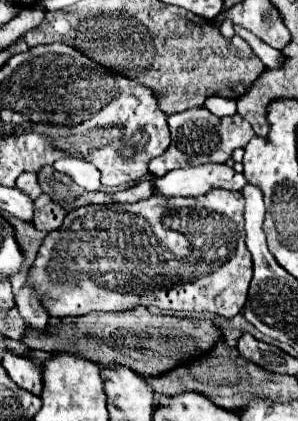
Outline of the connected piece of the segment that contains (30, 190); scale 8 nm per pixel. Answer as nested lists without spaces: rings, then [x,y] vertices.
[[[22,173],[18,177],[18,181],[16,181],[16,187],[20,191],[24,191],[26,195],[30,195],[32,199],[36,199],[36,197],[42,195],[42,189],[38,185],[38,175],[36,173]]]

